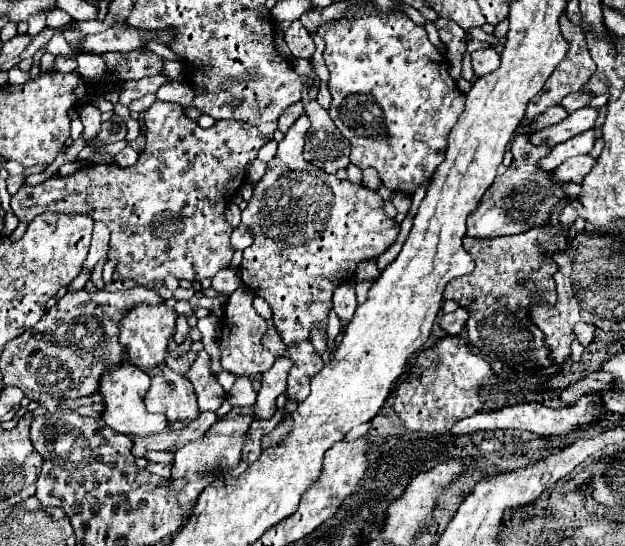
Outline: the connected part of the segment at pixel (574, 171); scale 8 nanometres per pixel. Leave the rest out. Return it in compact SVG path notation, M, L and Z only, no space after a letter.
M590 155L570 157L560 167L554 169L554 179L560 181L560 183L568 183L568 181L582 183L582 177L588 175L588 171L594 167L594 163L596 163L596 159L590 157Z

